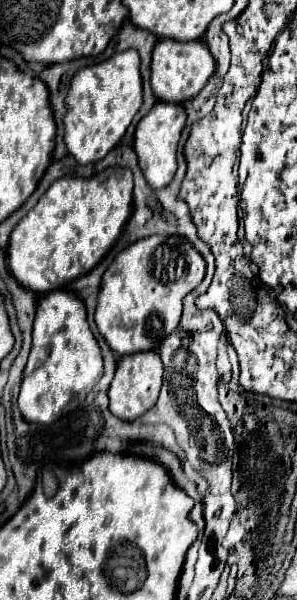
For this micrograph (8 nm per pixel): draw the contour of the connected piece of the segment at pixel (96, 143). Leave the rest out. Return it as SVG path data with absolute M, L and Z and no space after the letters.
M125 50L101 64L81 68L65 98L65 146L79 164L91 164L107 156L107 152L123 138L127 126L141 106L143 86L139 74L137 50Z

